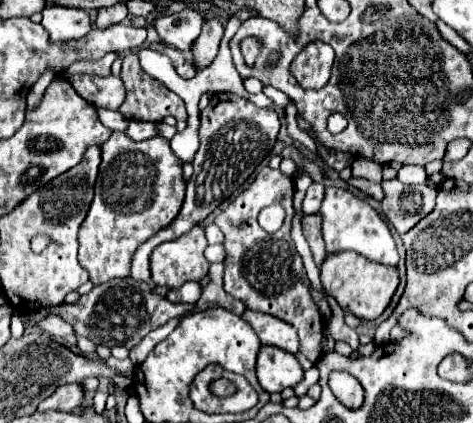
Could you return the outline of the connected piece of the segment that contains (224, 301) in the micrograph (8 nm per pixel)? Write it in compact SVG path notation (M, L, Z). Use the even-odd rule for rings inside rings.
M214 263L210 265L210 283L208 287L202 291L202 297L198 299L196 311L208 309L208 307L224 307L228 311L240 313L240 301L234 299L232 295L228 295L222 287L222 273L224 273L224 263Z

